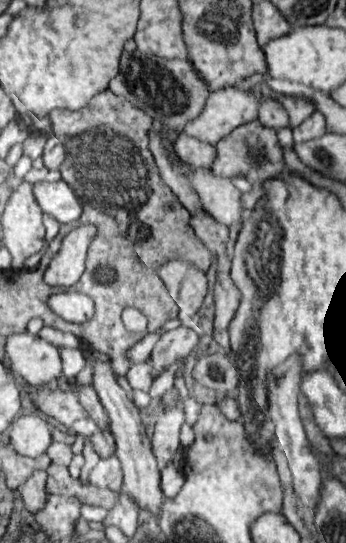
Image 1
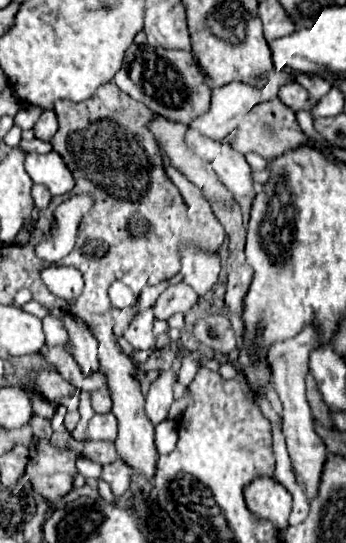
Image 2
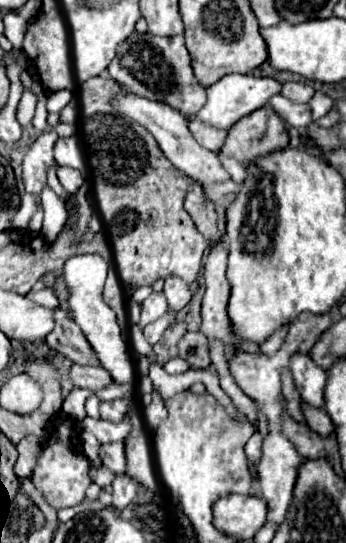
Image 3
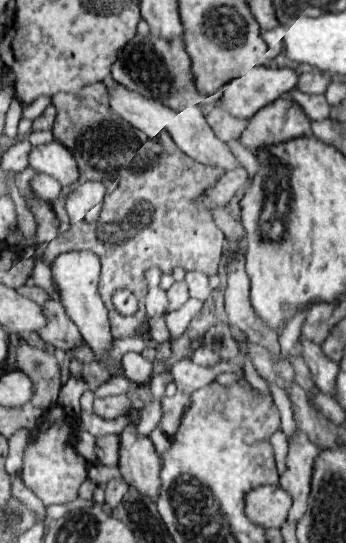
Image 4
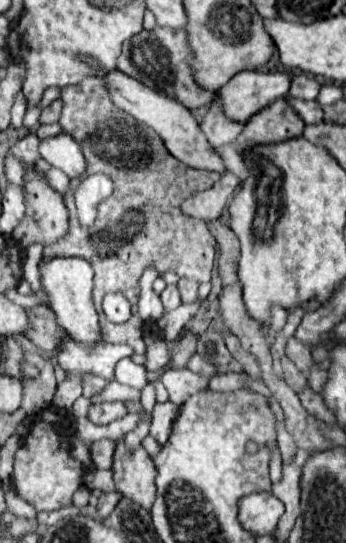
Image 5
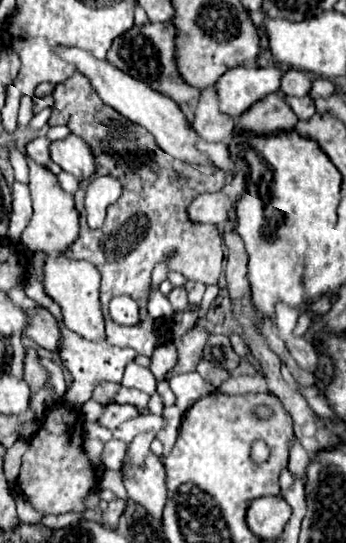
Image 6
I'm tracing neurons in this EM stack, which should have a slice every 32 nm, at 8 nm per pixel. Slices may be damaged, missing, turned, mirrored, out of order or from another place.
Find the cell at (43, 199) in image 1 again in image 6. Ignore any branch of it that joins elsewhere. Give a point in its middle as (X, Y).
(72, 153)

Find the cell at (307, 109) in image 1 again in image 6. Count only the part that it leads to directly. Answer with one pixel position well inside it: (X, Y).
(295, 83)

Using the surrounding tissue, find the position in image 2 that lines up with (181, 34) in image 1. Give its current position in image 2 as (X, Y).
(188, 29)

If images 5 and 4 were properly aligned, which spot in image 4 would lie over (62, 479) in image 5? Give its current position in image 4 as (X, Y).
(69, 473)

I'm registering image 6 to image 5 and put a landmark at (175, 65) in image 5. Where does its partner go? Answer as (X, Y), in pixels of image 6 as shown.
(167, 62)

